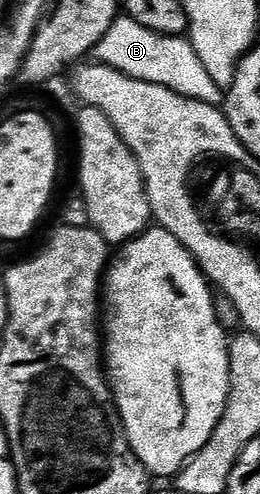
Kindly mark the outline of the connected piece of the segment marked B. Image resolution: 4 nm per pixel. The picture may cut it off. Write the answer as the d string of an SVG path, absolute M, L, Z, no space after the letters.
M128 17L117 18L111 30L94 48L93 56L98 63L119 73L153 85L161 85L180 96L207 102L209 105L220 105L224 101L223 90L211 78L188 39L151 31Z

